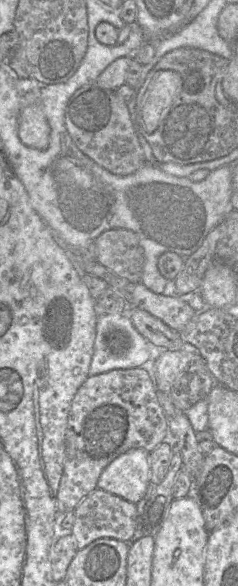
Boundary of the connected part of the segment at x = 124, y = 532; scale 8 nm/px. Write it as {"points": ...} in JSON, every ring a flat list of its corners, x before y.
{"points":[[99,488,87,495,74,509,74,512,75,522,72,535,76,540,78,549,101,538,114,538,127,542,131,540,137,528,136,504]]}

